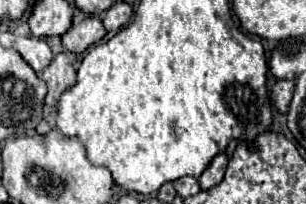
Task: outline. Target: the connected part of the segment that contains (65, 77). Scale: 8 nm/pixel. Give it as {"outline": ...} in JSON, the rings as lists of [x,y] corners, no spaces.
{"outline":[[[58,53],[54,57],[54,61],[44,71],[40,71],[40,79],[48,87],[44,103],[46,105],[56,105],[58,99],[60,99],[60,95],[70,85],[74,85],[74,81],[76,81],[76,69],[74,69],[74,65],[72,65],[72,61],[70,61],[70,57],[66,53]]]}

